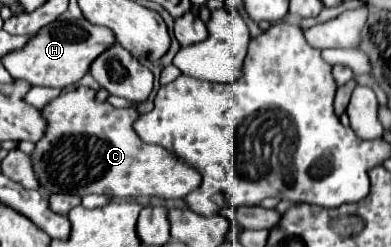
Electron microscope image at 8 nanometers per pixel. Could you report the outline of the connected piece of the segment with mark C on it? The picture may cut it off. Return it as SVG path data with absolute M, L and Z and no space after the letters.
M78 85L72 91L62 91L56 99L52 99L44 109L42 117L46 121L46 131L40 141L34 143L34 151L30 155L30 163L40 183L40 191L44 195L54 193L70 193L84 197L88 193L112 195L112 197L160 197L160 199L182 199L190 191L200 185L200 173L182 161L174 159L166 149L156 145L146 145L134 131L134 123L138 119L138 111L134 107L116 109L110 103L96 101L96 91L90 87Z

